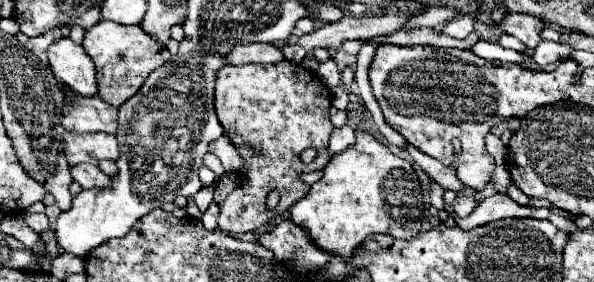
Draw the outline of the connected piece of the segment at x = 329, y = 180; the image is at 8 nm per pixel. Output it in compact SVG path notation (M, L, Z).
M356 130L356 142L324 166L322 178L290 208L292 222L304 226L322 250L350 258L368 234L392 234L410 240L422 226L422 188L408 160L392 154L368 130Z

